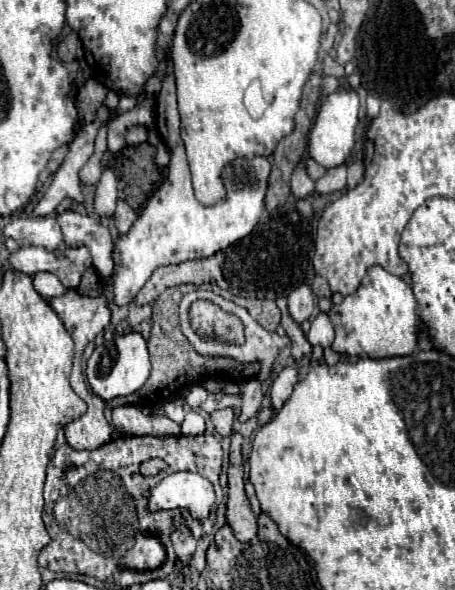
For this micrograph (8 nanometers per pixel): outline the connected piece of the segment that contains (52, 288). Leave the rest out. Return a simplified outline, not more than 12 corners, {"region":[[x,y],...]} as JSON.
{"region":[[36,273],[34,287],[44,299],[62,297],[68,289],[52,273]]}

